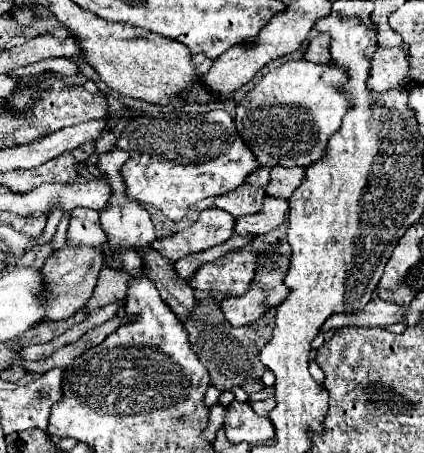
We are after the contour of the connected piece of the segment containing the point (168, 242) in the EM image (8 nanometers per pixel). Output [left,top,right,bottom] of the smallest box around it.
[152,209,234,261]

